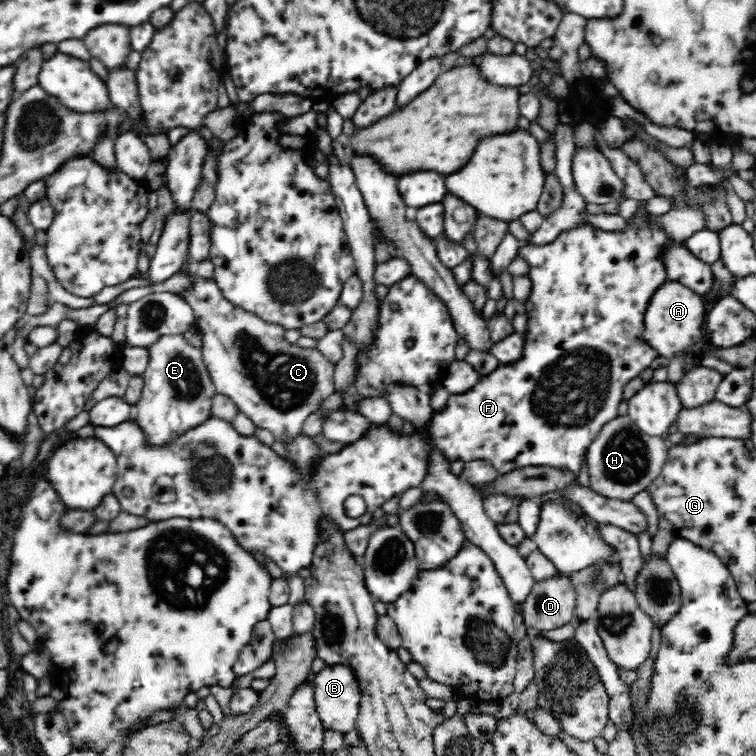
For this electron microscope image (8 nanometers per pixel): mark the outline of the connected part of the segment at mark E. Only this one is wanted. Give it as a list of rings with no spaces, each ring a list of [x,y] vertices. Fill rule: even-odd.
[[[162,334],[154,344],[146,346],[146,352],[149,362],[141,374],[144,386],[140,400],[135,404],[138,412],[135,421],[143,428],[147,442],[160,446],[211,416],[215,386],[204,363],[201,347],[192,346],[183,334]]]

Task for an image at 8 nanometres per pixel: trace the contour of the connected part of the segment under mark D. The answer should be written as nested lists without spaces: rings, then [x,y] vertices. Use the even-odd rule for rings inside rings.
[[[559,573],[536,582],[522,605],[523,621],[529,629],[550,631],[562,628],[574,618],[576,592],[568,575]]]

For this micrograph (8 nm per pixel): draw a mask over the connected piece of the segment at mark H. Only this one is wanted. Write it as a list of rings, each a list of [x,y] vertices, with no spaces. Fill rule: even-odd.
[[[618,415],[606,422],[587,448],[589,486],[594,492],[622,501],[631,501],[634,494],[646,491],[650,482],[660,474],[666,462],[667,446],[662,437],[642,432],[629,415]]]

